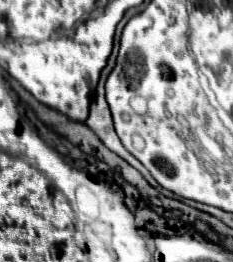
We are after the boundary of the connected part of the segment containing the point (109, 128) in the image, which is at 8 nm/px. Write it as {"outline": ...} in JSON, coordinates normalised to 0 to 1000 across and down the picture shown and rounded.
{"outline":[[[442,302],[416,332],[416,355],[408,355],[408,378],[391,393],[391,431],[365,462],[408,508],[416,523],[442,538],[451,561],[468,561],[485,584],[502,584],[511,599],[528,599],[554,630],[579,637],[579,599],[562,584],[545,584],[545,569],[519,553],[494,492],[485,492],[485,462],[476,462],[476,431],[468,431],[468,401],[451,385],[451,355],[442,355]]]}

